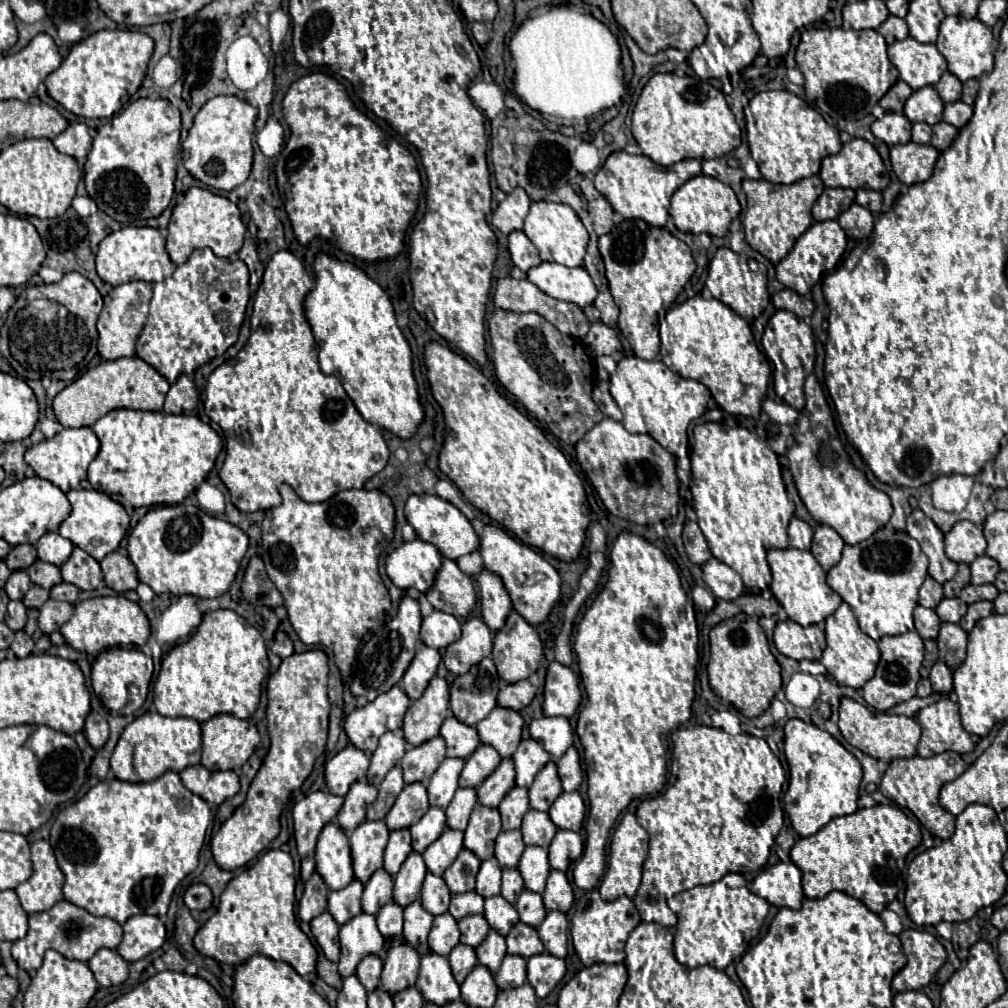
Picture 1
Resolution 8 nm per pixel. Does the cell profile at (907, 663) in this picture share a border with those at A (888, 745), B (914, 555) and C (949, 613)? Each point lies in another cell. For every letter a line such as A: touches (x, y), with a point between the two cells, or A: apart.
A: touches (876, 710)
B: touches (896, 634)
C: apart

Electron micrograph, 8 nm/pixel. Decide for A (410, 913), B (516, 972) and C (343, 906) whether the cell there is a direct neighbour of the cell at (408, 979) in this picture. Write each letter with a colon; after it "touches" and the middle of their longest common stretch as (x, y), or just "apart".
A: touches (408, 943)
B: apart
C: apart

